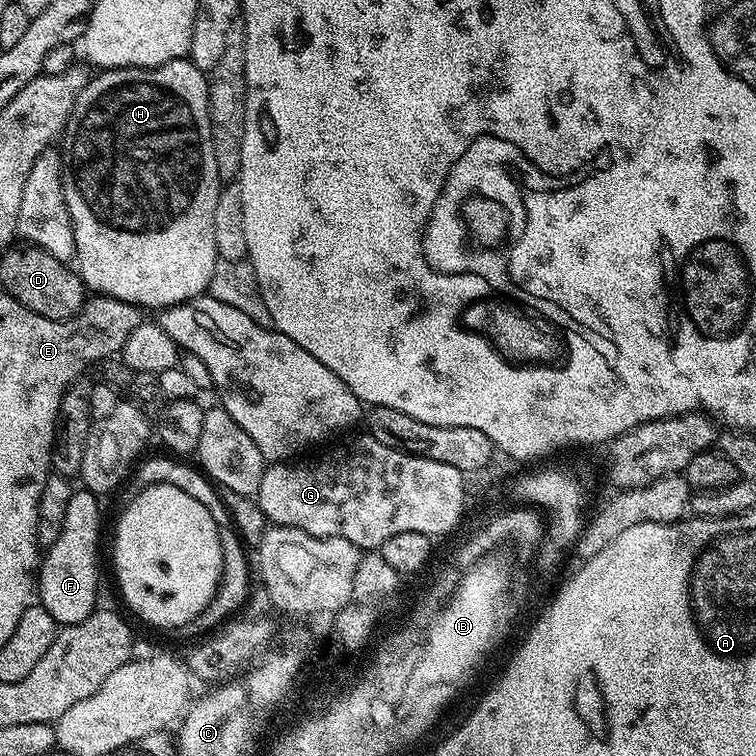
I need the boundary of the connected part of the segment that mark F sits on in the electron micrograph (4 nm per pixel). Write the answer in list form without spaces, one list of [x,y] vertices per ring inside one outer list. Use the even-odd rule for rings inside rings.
[[[87,490],[73,491],[70,506],[66,506],[66,522],[62,522],[62,534],[43,553],[42,563],[38,568],[38,600],[44,609],[54,618],[57,625],[77,624],[91,612],[97,611],[96,591],[100,588],[100,568],[96,565],[96,551],[100,548],[100,504],[95,492]]]

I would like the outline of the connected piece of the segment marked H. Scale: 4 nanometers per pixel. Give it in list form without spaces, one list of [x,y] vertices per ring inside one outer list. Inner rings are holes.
[[[191,59],[171,60],[169,64],[163,64],[157,68],[110,68],[101,71],[99,74],[93,75],[89,79],[86,90],[82,90],[82,94],[78,94],[78,102],[74,102],[74,110],[70,114],[68,123],[64,125],[62,133],[62,141],[64,140],[64,148],[62,147],[62,171],[64,173],[64,197],[66,198],[66,206],[68,213],[72,219],[72,229],[74,230],[74,242],[76,243],[76,255],[74,257],[75,271],[79,272],[80,279],[84,282],[84,287],[89,293],[109,296],[110,298],[118,298],[127,304],[134,304],[141,310],[147,308],[156,308],[155,310],[163,310],[172,308],[176,304],[184,304],[187,300],[193,300],[196,296],[203,296],[208,291],[208,283],[214,274],[214,266],[218,259],[215,240],[214,240],[214,210],[218,205],[219,194],[222,187],[222,181],[218,174],[218,162],[214,162],[214,146],[212,145],[212,135],[210,134],[210,114],[208,113],[208,77],[201,69],[195,68]]]

